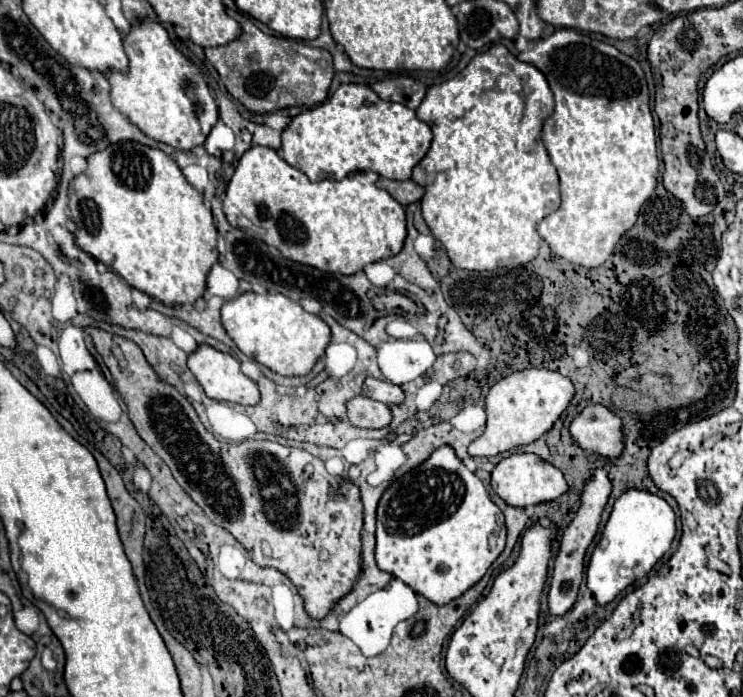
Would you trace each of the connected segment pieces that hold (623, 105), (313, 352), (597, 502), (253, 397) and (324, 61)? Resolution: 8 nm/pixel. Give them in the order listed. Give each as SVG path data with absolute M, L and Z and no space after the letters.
M558 29L546 39L530 41L528 47L532 49L518 53L518 59L538 67L546 75L556 97L556 111L544 123L542 141L554 167L558 169L562 195L560 209L542 219L538 233L558 257L580 267L594 269L612 255L616 243L636 223L640 207L656 189L660 161L650 111L648 83L636 59L620 53L610 43L592 39L574 29Z
M254 291L242 293L236 299L230 299L222 305L222 325L226 329L226 333L230 335L230 339L236 343L236 347L248 355L254 357L258 363L262 363L264 367L280 373L280 375L308 375L316 361L320 357L324 357L326 347L330 343L330 327L318 317L312 315L308 311L304 311L296 301L284 297L282 293L264 293L258 295Z
M606 467L597 468L592 473L588 485L584 487L584 493L582 493L582 499L580 499L580 509L576 511L574 519L564 529L562 539L560 539L560 549L558 549L558 555L554 559L554 569L552 569L552 579L550 579L550 591L548 591L548 607L550 607L552 615L564 615L574 605L574 601L576 601L578 587L580 587L582 573L584 573L584 555L586 555L586 549L588 549L588 545L592 543L592 539L596 535L602 509L608 503L611 491L612 485L608 479L608 469Z
M200 345L198 351L188 355L188 367L210 399L238 403L238 405L256 405L260 401L258 385L240 371L240 363L232 355L220 353L216 349L212 349L210 345Z
M238 13L238 21L242 25L242 33L238 39L230 41L228 45L222 45L222 47L204 49L206 59L214 65L224 87L228 89L228 93L234 99L238 99L248 111L254 111L260 115L278 111L278 109L286 109L286 107L316 107L316 105L324 103L324 99L328 97L328 87L334 77L330 51L318 49L318 47L308 47L294 39L262 33L248 17L244 17L240 13Z

